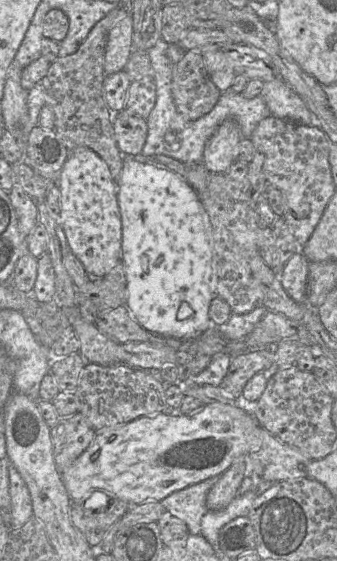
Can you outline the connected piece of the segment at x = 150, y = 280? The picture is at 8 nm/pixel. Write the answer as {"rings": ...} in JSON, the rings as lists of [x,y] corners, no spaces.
{"rings":[[[124,156],[117,181],[121,217],[121,261],[126,275],[125,305],[148,332],[177,339],[197,339],[212,329],[209,306],[215,296],[210,287],[211,225],[197,192],[167,167]]]}

